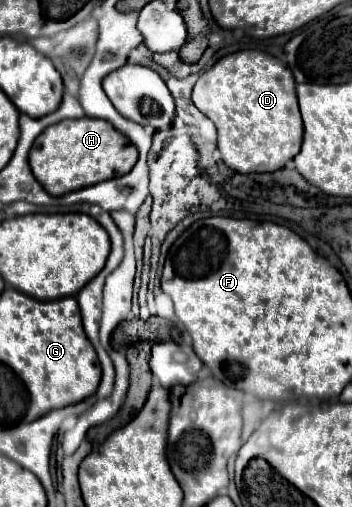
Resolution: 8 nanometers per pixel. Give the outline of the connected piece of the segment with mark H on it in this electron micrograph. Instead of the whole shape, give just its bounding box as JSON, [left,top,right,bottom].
[29,116,137,196]

